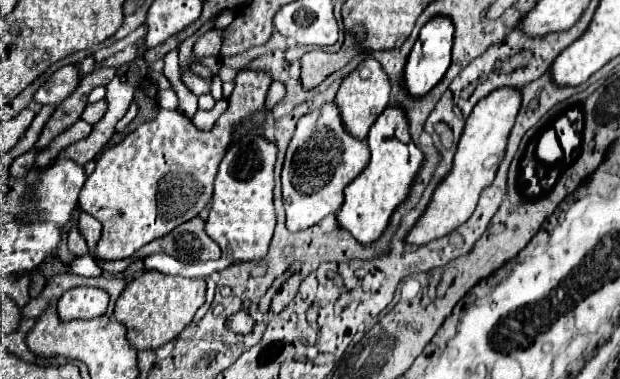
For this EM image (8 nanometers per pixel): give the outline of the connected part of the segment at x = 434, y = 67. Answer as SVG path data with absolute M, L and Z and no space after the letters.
M437 16L421 28L421 34L419 34L419 38L405 62L405 70L403 70L403 88L407 90L407 94L411 98L423 98L429 90L433 90L441 82L441 78L445 76L449 62L451 62L451 44L453 44L453 24L449 18Z

